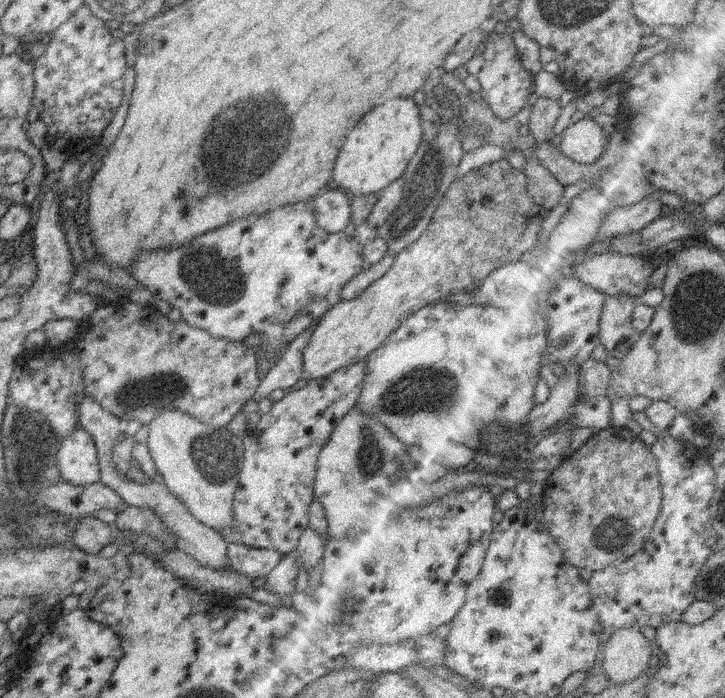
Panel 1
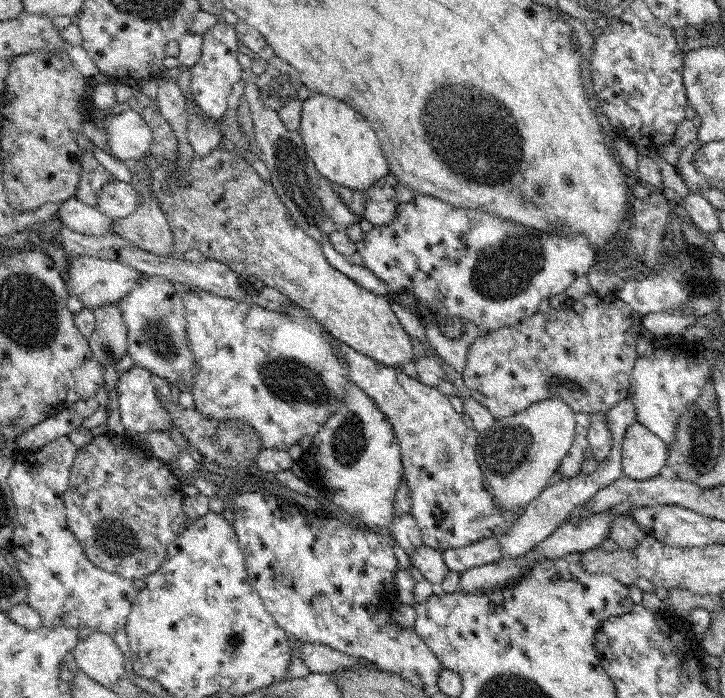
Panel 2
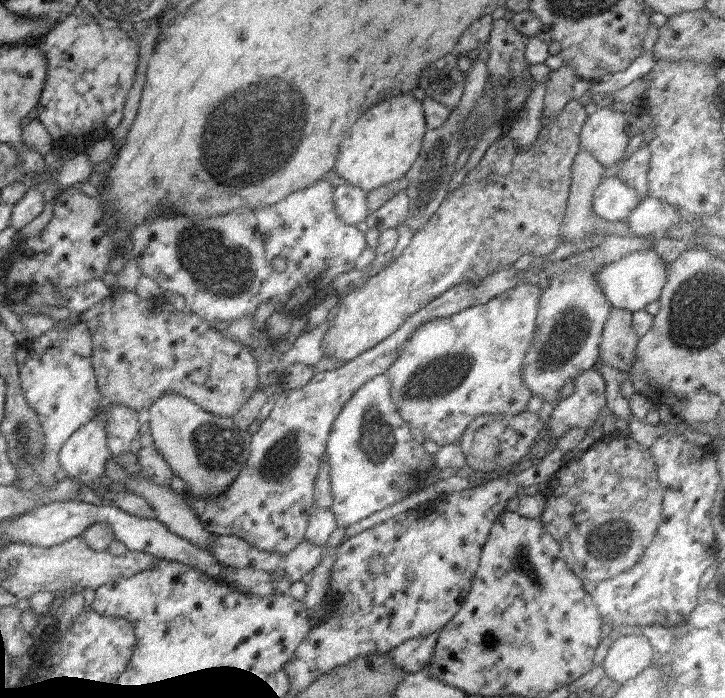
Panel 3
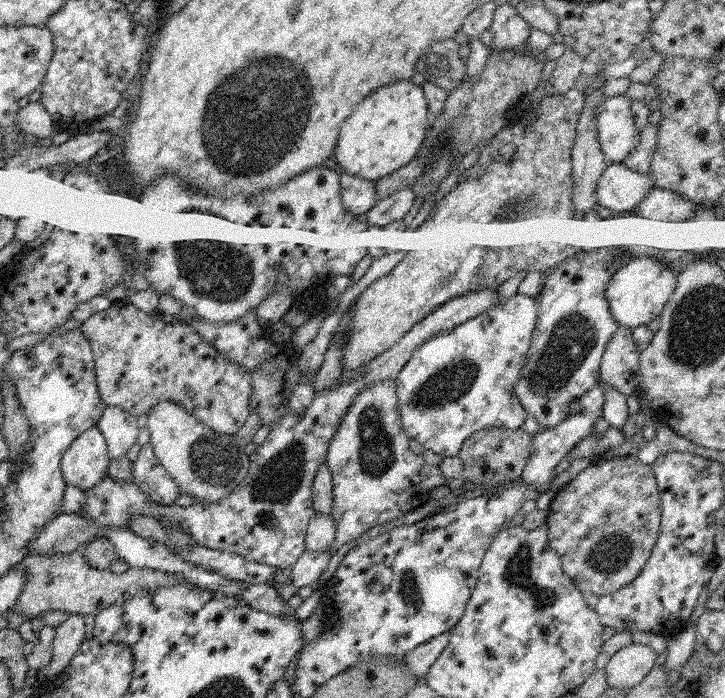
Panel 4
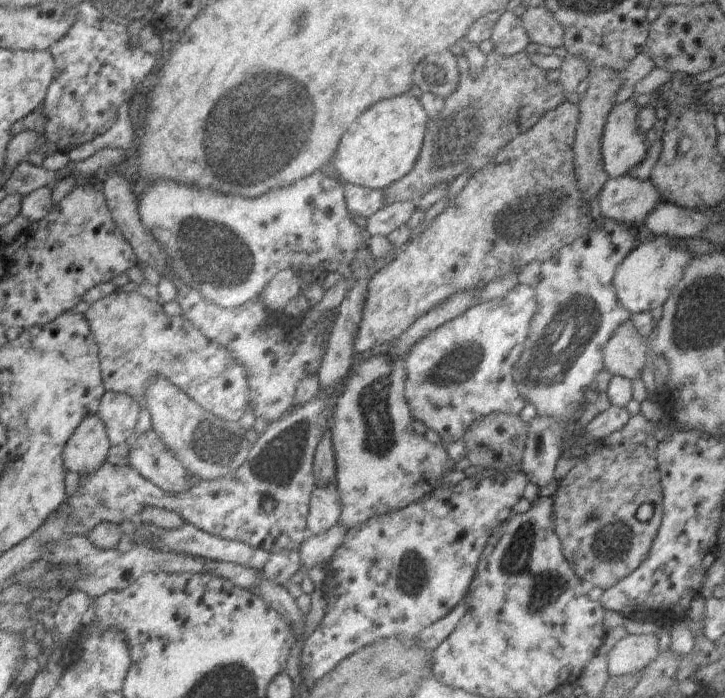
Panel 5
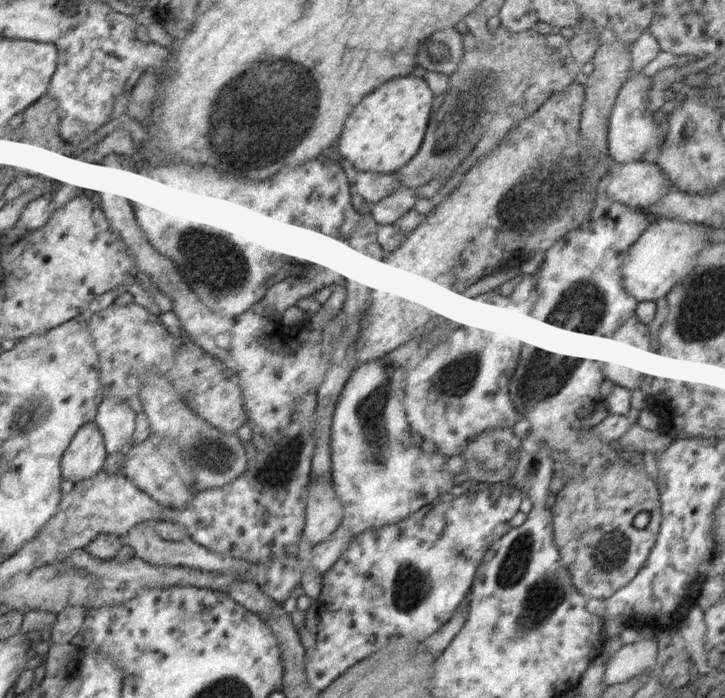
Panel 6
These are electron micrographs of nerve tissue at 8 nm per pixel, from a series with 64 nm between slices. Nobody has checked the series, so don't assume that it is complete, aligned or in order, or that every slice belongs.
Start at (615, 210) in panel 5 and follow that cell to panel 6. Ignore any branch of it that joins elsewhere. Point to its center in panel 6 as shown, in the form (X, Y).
(643, 185)

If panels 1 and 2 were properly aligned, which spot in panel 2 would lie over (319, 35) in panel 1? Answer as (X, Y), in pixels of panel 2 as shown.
(401, 29)

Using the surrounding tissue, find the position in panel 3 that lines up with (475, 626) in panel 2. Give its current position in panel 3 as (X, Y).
(249, 626)

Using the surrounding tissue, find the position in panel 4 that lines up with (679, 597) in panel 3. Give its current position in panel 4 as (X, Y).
(678, 607)

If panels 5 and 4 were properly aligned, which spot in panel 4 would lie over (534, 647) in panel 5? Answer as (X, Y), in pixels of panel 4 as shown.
(533, 658)

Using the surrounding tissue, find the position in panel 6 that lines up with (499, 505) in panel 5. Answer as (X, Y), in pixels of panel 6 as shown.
(495, 519)

